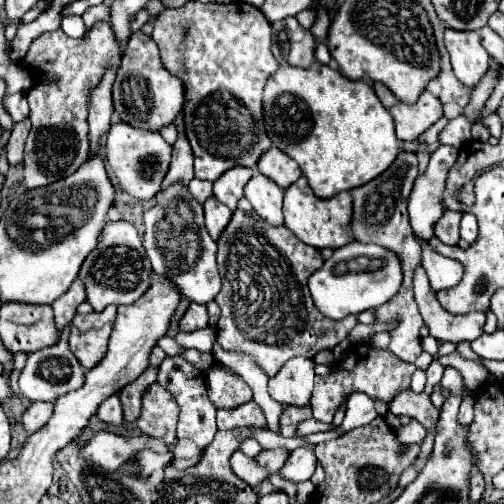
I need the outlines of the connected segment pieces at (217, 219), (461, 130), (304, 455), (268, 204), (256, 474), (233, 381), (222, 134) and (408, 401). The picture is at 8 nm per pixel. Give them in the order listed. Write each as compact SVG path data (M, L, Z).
M211 195L205 203L205 227L211 233L211 237L217 241L217 237L221 235L221 229L225 229L225 225L229 223L231 217L231 209L227 205L223 205L221 201L217 201L215 195Z
M459 115L459 117L451 119L445 125L445 129L439 133L439 143L461 147L469 141L471 141L471 123L467 121L465 115Z
M297 447L297 449L289 455L287 463L281 467L281 473L285 475L285 479L295 481L295 483L301 483L301 481L311 479L315 467L317 467L315 449Z
M255 173L245 185L245 197L265 221L269 221L271 225L283 223L283 189L275 181L269 181L269 177L265 177L263 173Z
M235 451L235 453L231 455L229 463L231 463L233 473L235 473L241 481L249 483L251 487L259 485L259 483L261 483L261 481L265 481L265 479L267 479L267 475L269 475L269 471L267 471L267 469L261 469L259 465L255 465L255 461L253 461L253 459L249 459L247 455L243 455L241 451Z
M215 361L205 371L205 381L207 381L209 399L217 407L233 409L233 405L241 405L251 399L249 385L237 373L233 373L233 371L229 373L229 369L225 369L223 363L219 363L219 361Z
M187 1L179 9L167 9L157 15L153 35L161 51L161 61L165 69L179 77L185 87L183 121L185 135L191 143L195 155L195 177L215 181L225 169L233 165L255 167L257 157L271 147L261 121L261 93L263 85L279 63L271 53L271 23L253 5L243 1L233 3L201 3Z
M411 389L399 391L395 399L389 403L389 411L415 417L427 431L433 429L439 419L439 409L431 403L425 391L423 393L413 393Z

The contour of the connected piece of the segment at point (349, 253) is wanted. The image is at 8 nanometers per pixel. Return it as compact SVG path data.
M357 241L335 249L335 253L323 263L321 269L311 273L309 291L315 307L329 319L343 319L367 309L375 309L389 301L401 287L401 263L395 253L379 245L363 245Z

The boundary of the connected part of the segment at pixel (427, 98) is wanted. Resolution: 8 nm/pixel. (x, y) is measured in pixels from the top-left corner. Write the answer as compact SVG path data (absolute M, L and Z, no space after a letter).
M423 91L413 105L399 101L389 109L389 113L395 119L397 137L401 141L413 141L443 115L443 107L437 97L433 97L429 91Z

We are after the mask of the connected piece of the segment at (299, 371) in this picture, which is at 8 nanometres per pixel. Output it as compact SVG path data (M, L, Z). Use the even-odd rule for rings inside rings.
M293 357L271 379L271 397L281 405L307 405L313 391L315 361Z

